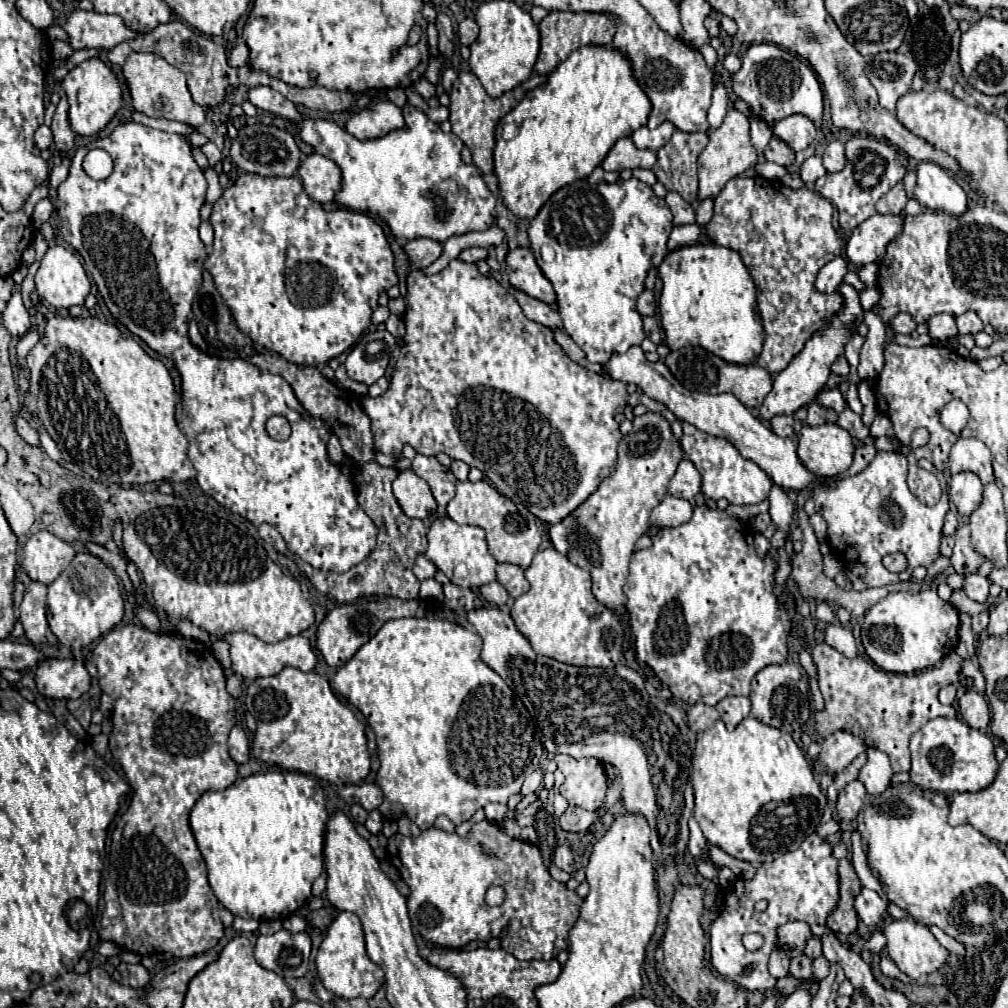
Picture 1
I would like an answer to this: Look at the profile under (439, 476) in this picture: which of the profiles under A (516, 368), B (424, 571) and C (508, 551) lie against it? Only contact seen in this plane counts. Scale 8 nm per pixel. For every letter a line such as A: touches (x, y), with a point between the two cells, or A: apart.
A: touches (425, 454)
B: apart
C: touches (453, 496)

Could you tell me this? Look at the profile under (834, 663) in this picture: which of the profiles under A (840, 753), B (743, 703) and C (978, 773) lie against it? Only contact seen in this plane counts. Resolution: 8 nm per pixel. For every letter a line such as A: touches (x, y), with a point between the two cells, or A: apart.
A: touches (848, 732)
B: apart
C: touches (918, 729)

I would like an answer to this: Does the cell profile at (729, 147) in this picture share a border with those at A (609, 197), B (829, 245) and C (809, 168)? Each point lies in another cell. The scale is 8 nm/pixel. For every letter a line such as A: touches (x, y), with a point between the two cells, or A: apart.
A: apart
B: touches (724, 185)
C: apart

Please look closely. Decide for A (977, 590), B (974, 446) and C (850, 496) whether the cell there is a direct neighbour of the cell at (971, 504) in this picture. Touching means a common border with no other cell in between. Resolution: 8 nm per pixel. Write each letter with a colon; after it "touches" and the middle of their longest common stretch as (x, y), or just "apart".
A: apart
B: touches (971, 472)
C: touches (948, 496)

